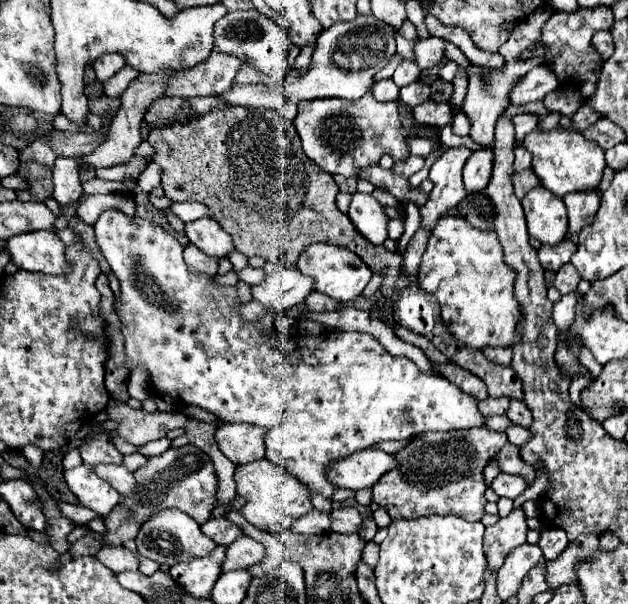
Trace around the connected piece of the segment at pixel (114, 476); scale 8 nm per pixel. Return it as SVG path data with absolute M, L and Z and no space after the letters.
M95 464L91 466L91 470L105 482L109 482L117 492L121 494L127 494L127 492L133 492L135 488L135 478L133 474L123 468L123 466L117 466L117 464Z

